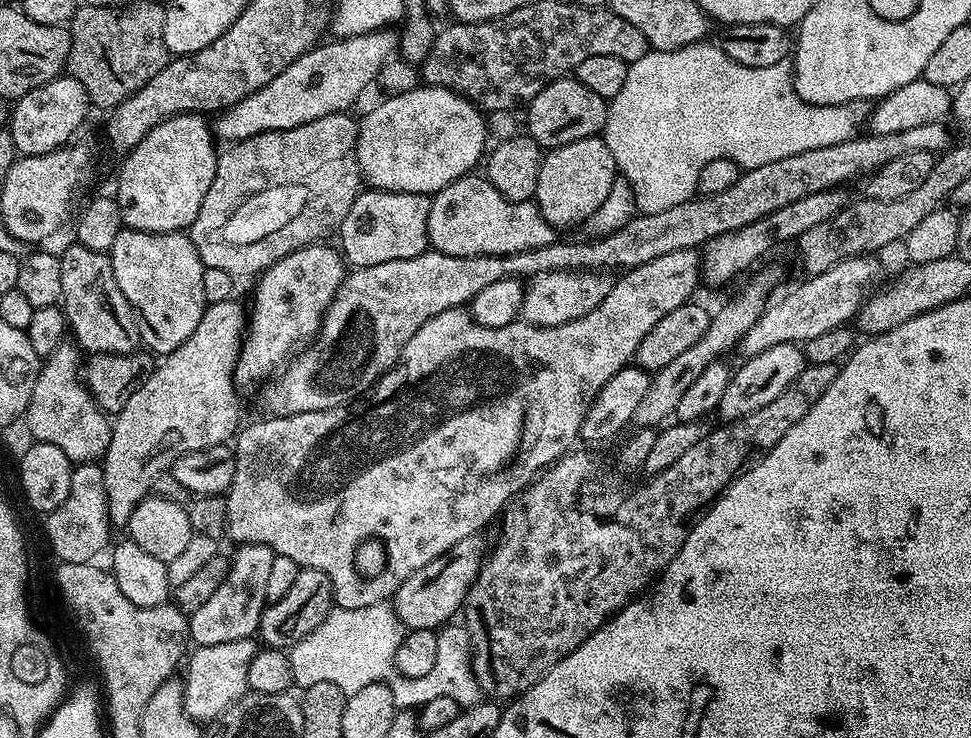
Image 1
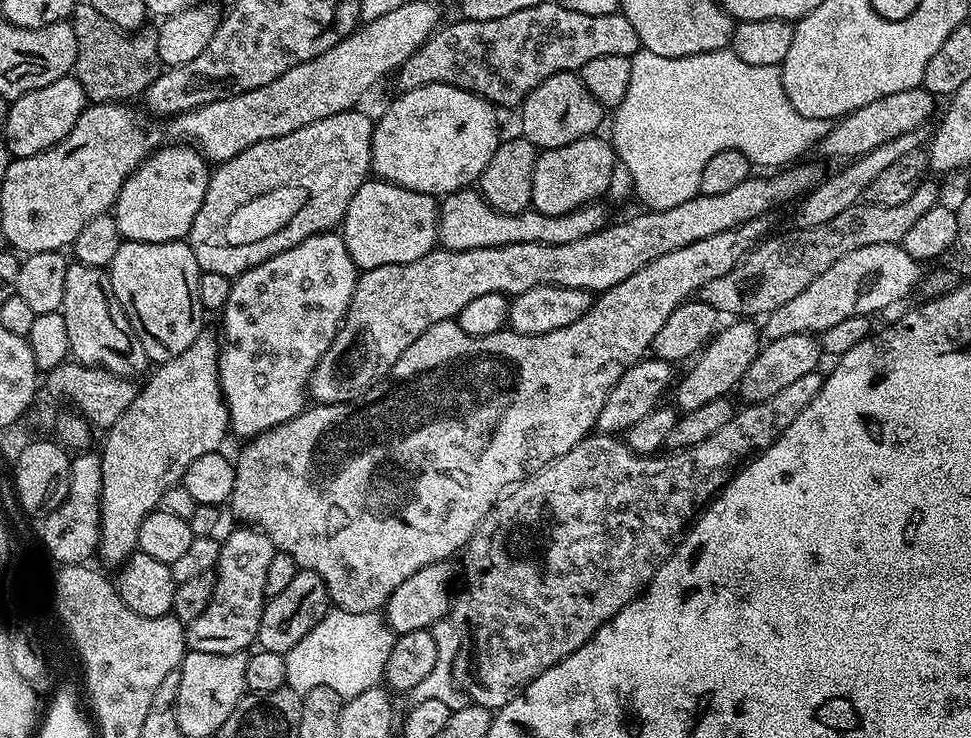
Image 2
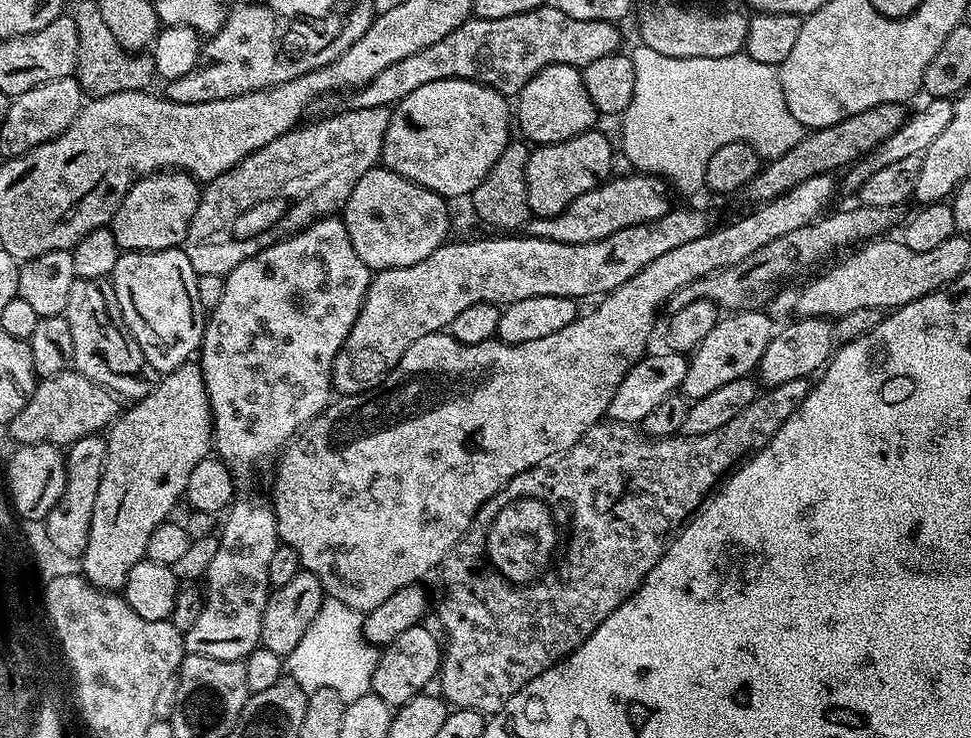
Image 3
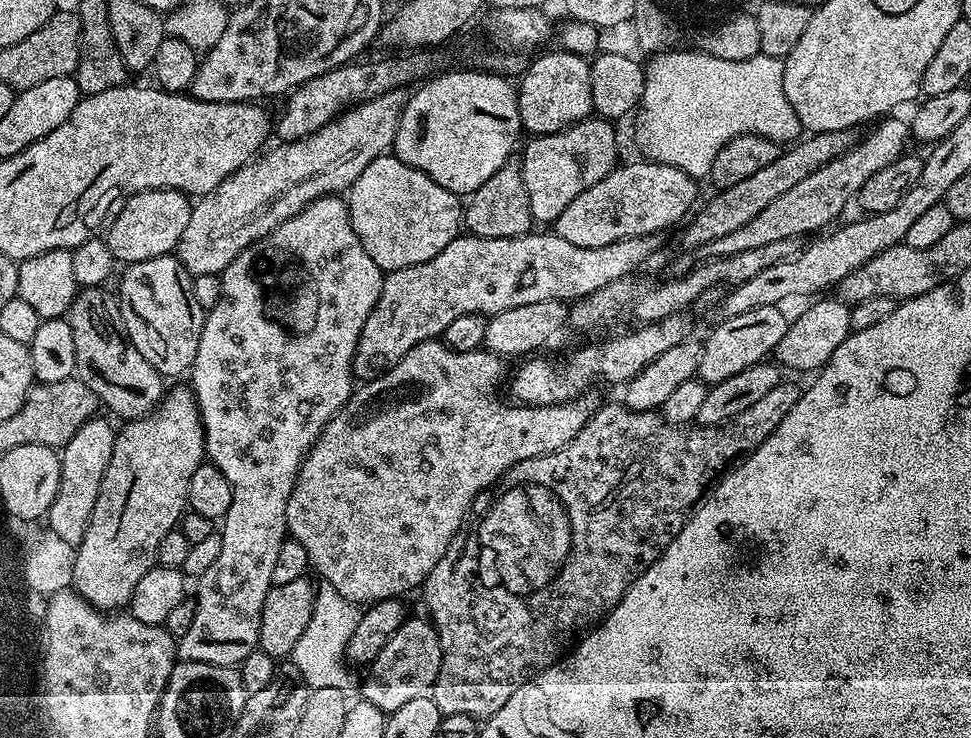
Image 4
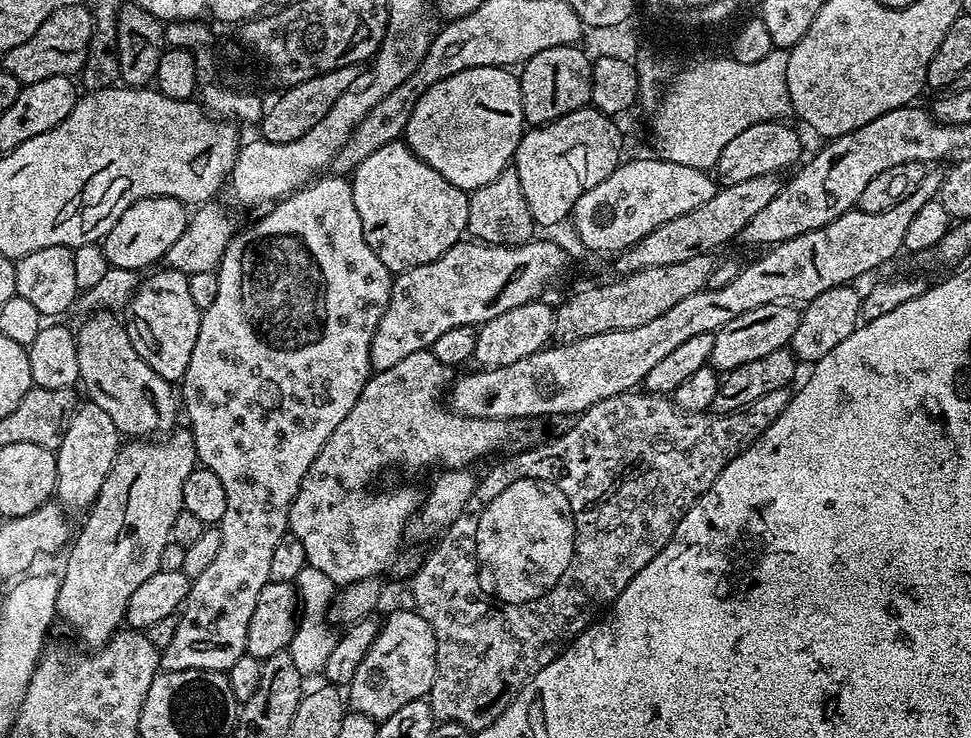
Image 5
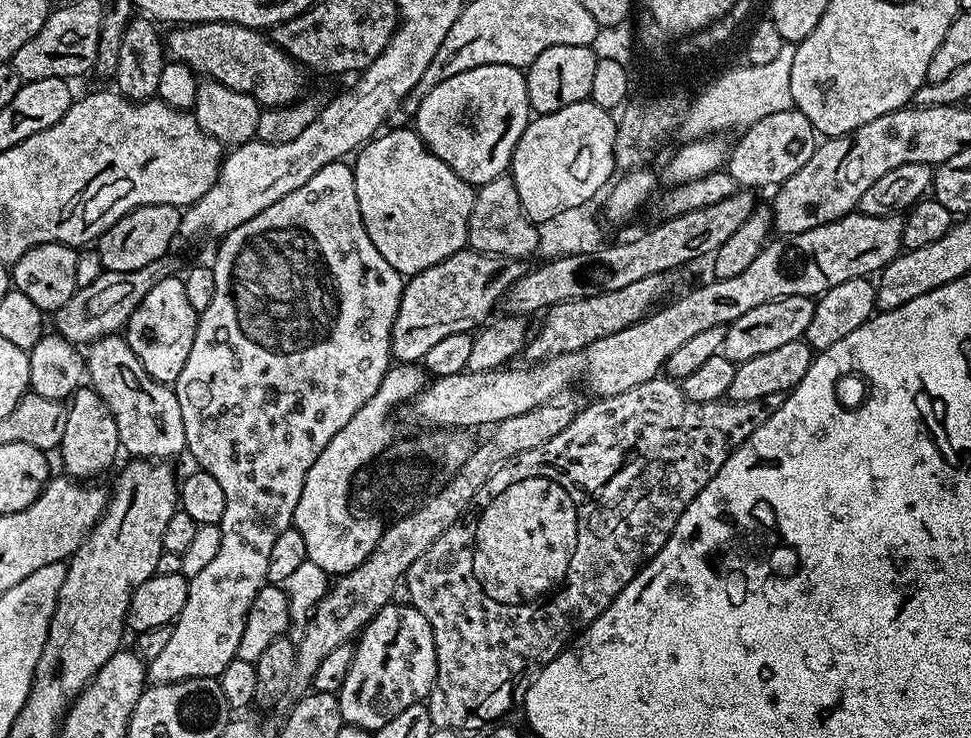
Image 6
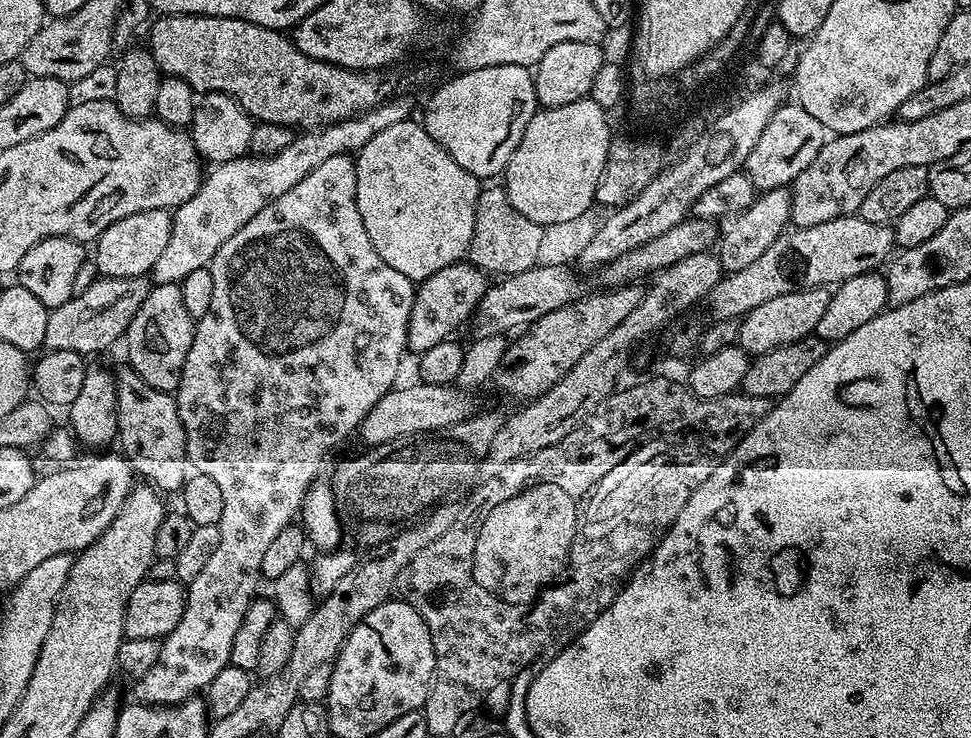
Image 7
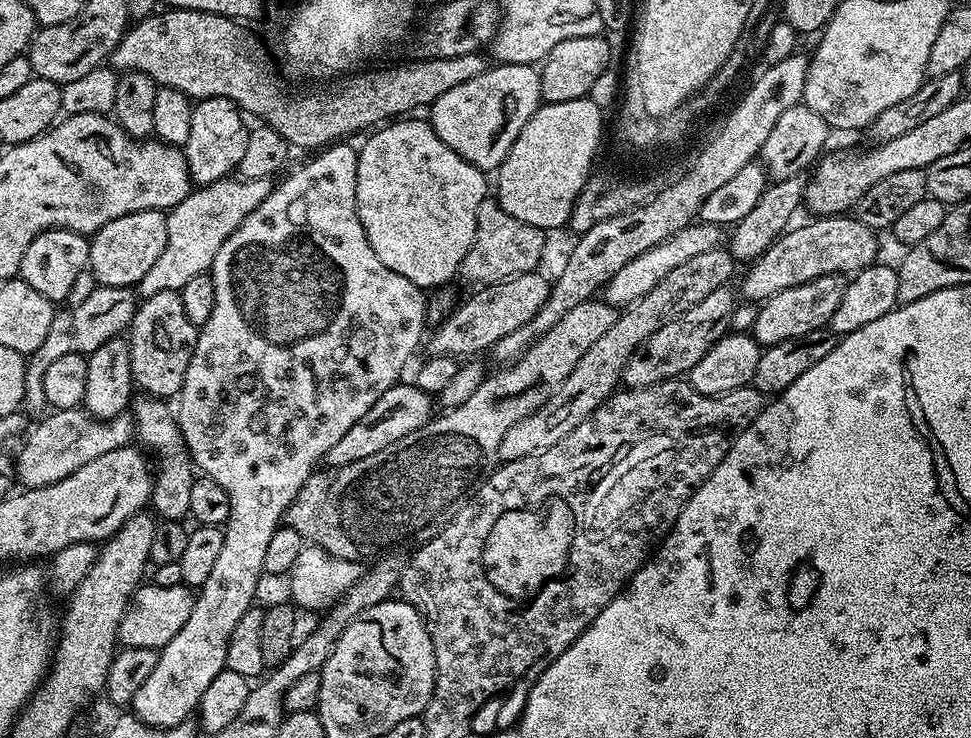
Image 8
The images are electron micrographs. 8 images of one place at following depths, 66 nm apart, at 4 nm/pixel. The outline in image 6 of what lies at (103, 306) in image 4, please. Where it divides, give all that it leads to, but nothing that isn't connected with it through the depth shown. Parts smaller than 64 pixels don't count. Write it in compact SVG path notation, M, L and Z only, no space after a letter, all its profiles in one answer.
M123 335L103 336L87 345L86 380L106 402L118 426L120 447L132 458L153 462L171 461L171 456L186 448L186 430L182 426L182 406L178 406L175 391L167 384L159 384L142 366L138 354L130 350Z

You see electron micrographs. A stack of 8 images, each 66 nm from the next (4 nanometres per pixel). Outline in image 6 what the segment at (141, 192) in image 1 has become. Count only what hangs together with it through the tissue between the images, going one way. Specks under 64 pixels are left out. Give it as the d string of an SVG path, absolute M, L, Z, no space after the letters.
M151 204L127 212L118 222L114 222L114 226L107 228L99 238L98 251L104 271L142 270L142 266L150 266L150 262L169 255L168 247L171 246L172 239L177 239L180 231L181 215L181 209L169 204Z

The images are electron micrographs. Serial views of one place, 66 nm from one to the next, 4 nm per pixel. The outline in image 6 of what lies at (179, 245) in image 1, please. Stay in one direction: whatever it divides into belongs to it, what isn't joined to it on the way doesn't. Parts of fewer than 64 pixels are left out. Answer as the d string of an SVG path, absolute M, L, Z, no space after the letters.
M169 274L162 278L162 282L152 287L146 298L142 298L138 310L134 310L128 319L126 339L150 378L159 384L175 385L178 374L182 374L182 366L186 366L190 346L194 346L197 319L198 314L186 298L186 286L179 275Z

